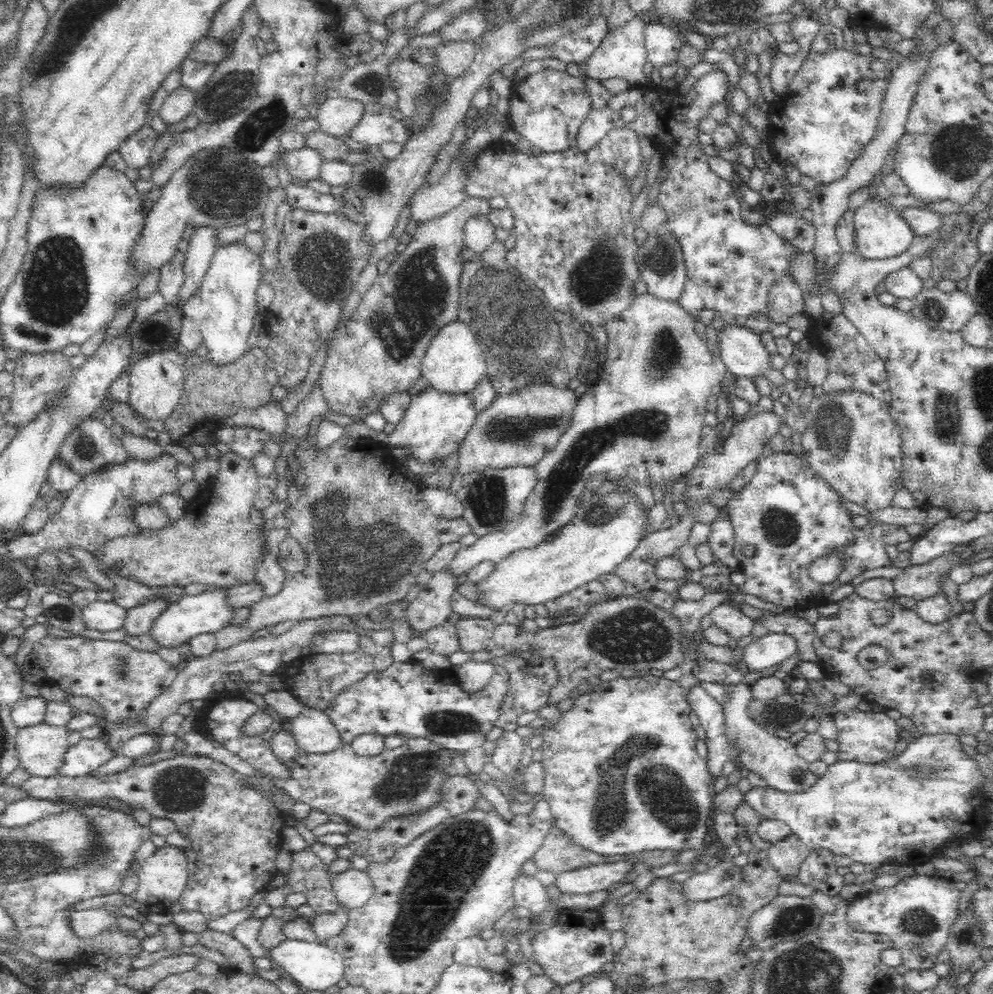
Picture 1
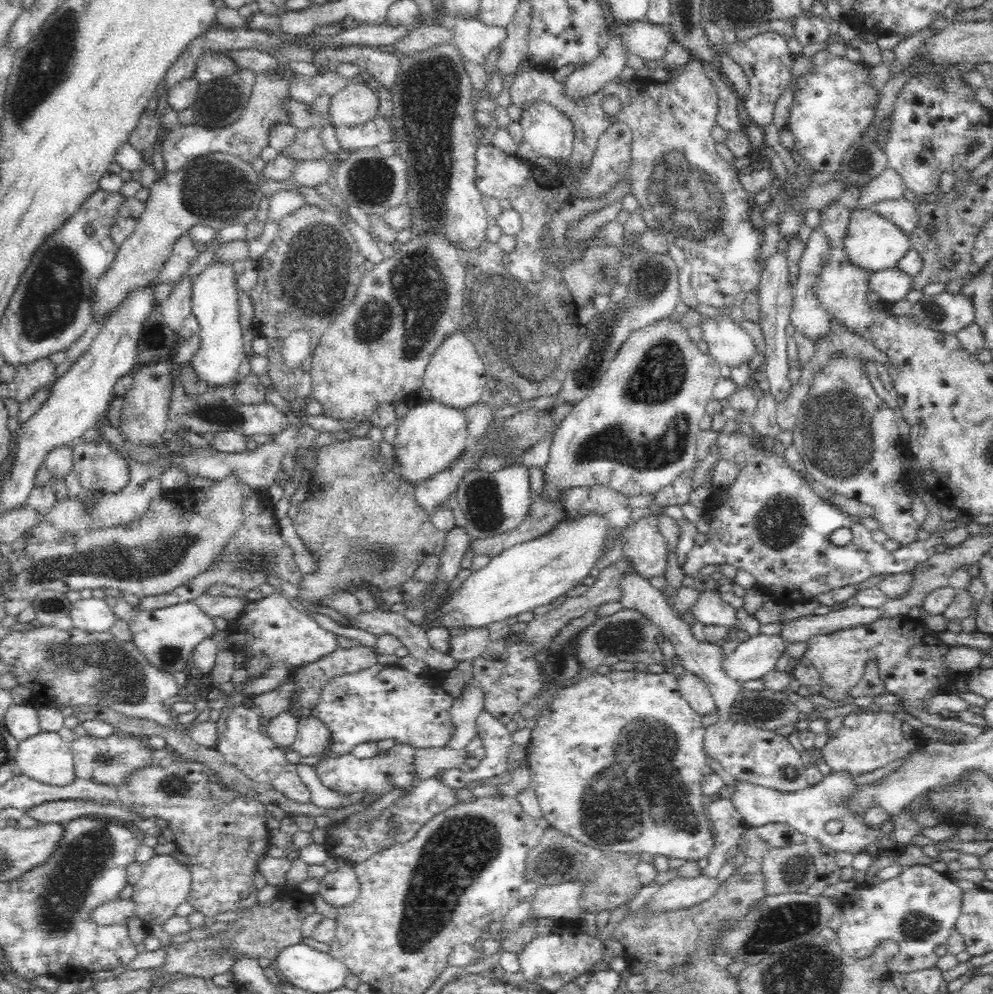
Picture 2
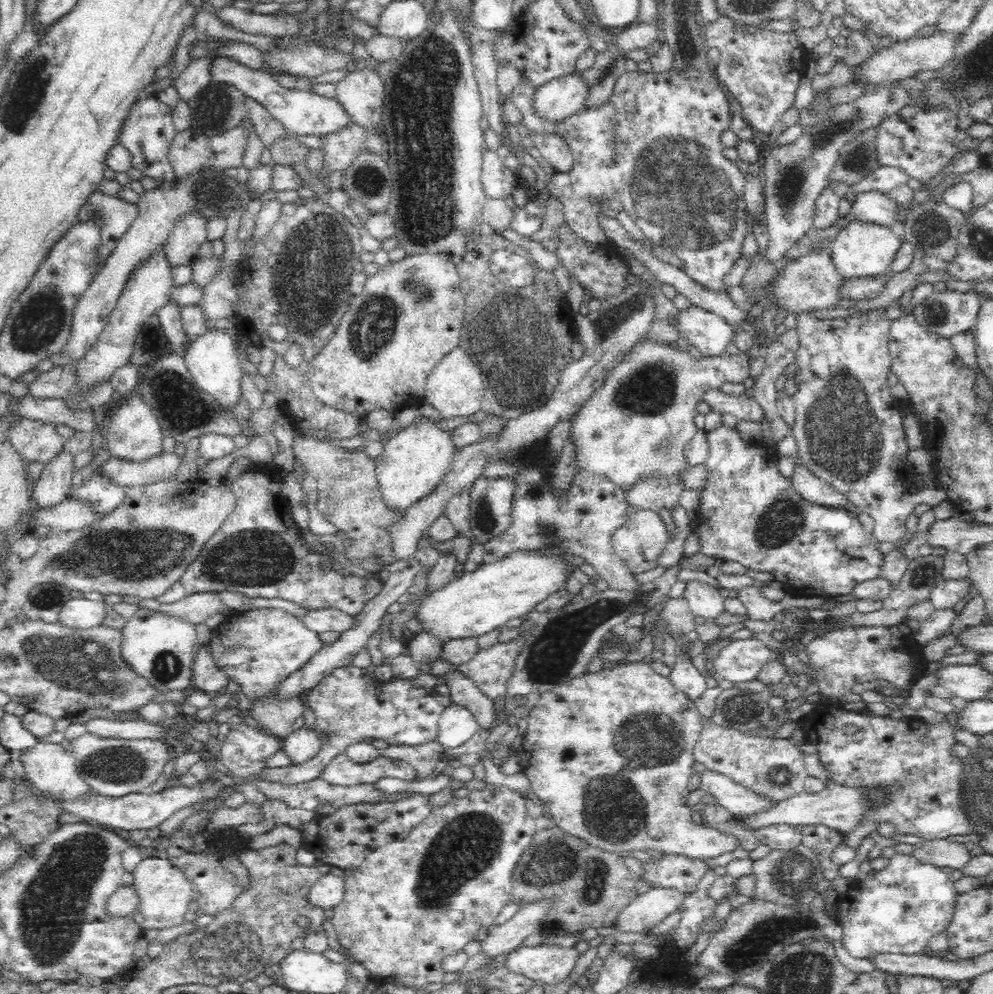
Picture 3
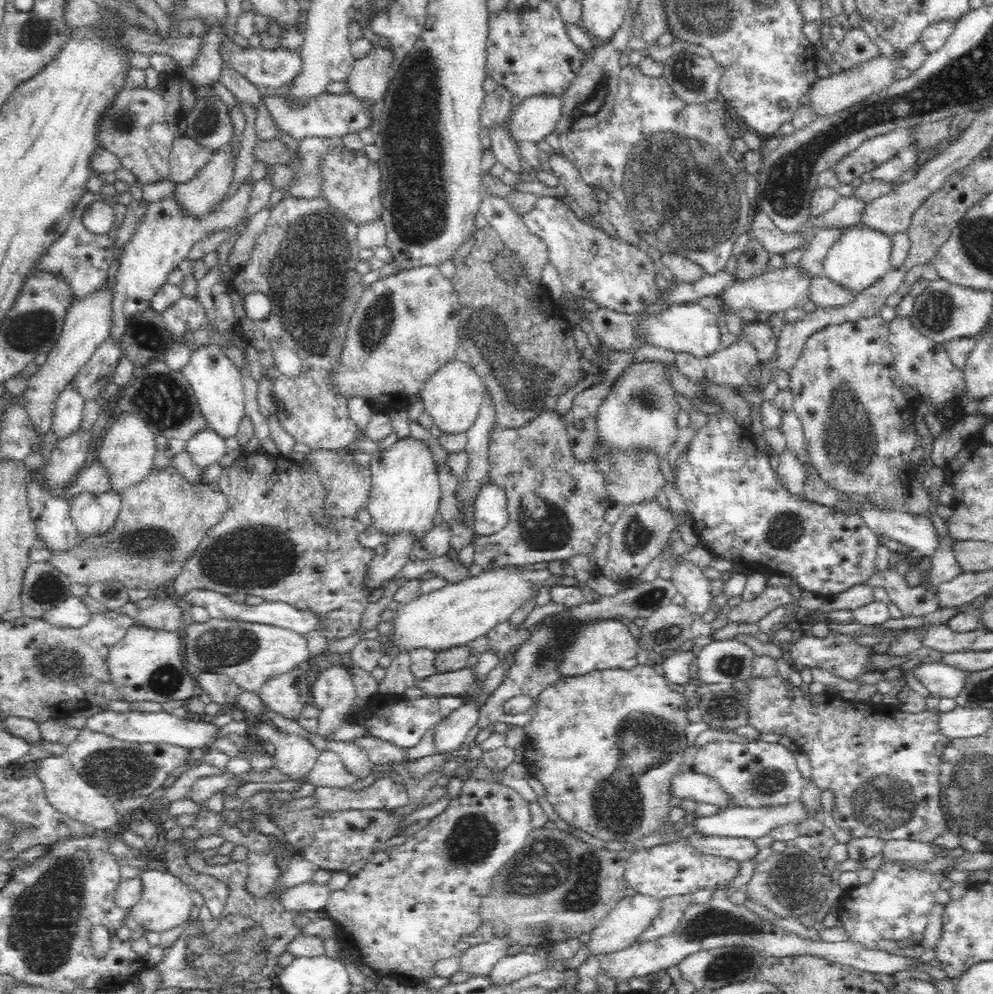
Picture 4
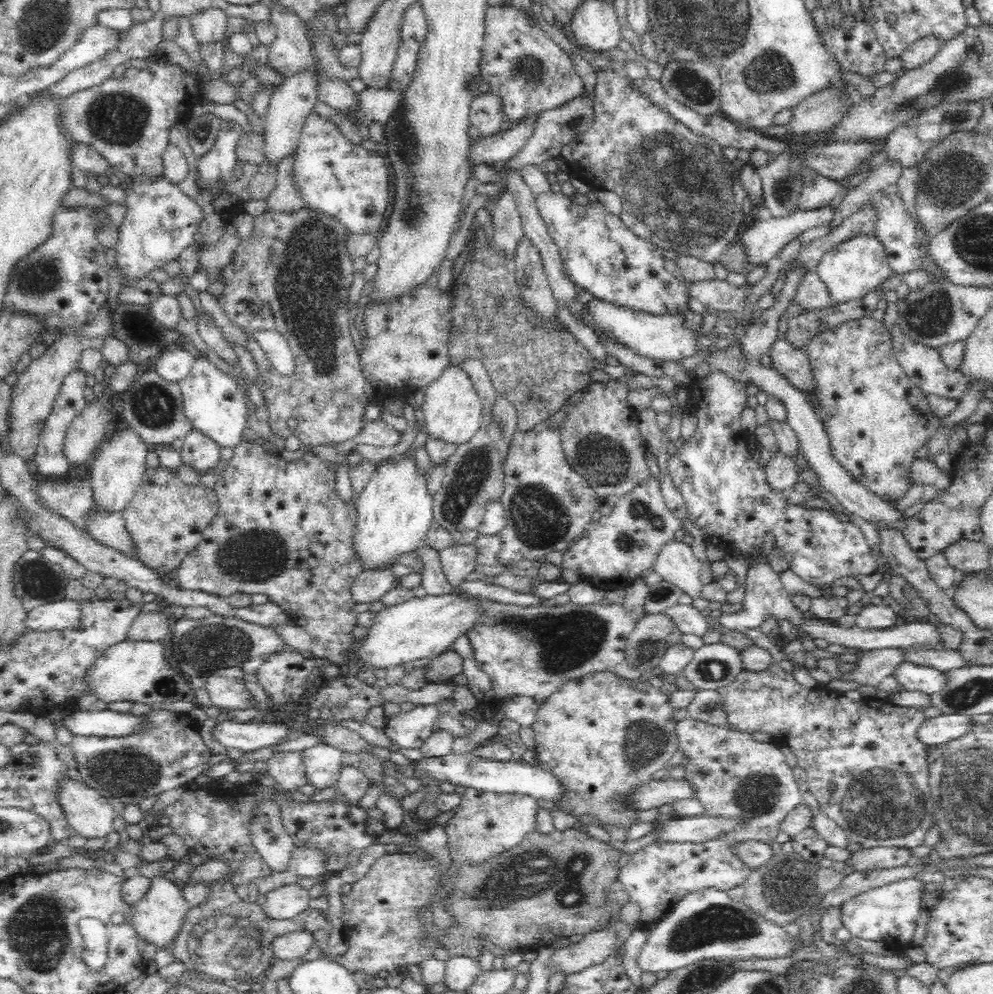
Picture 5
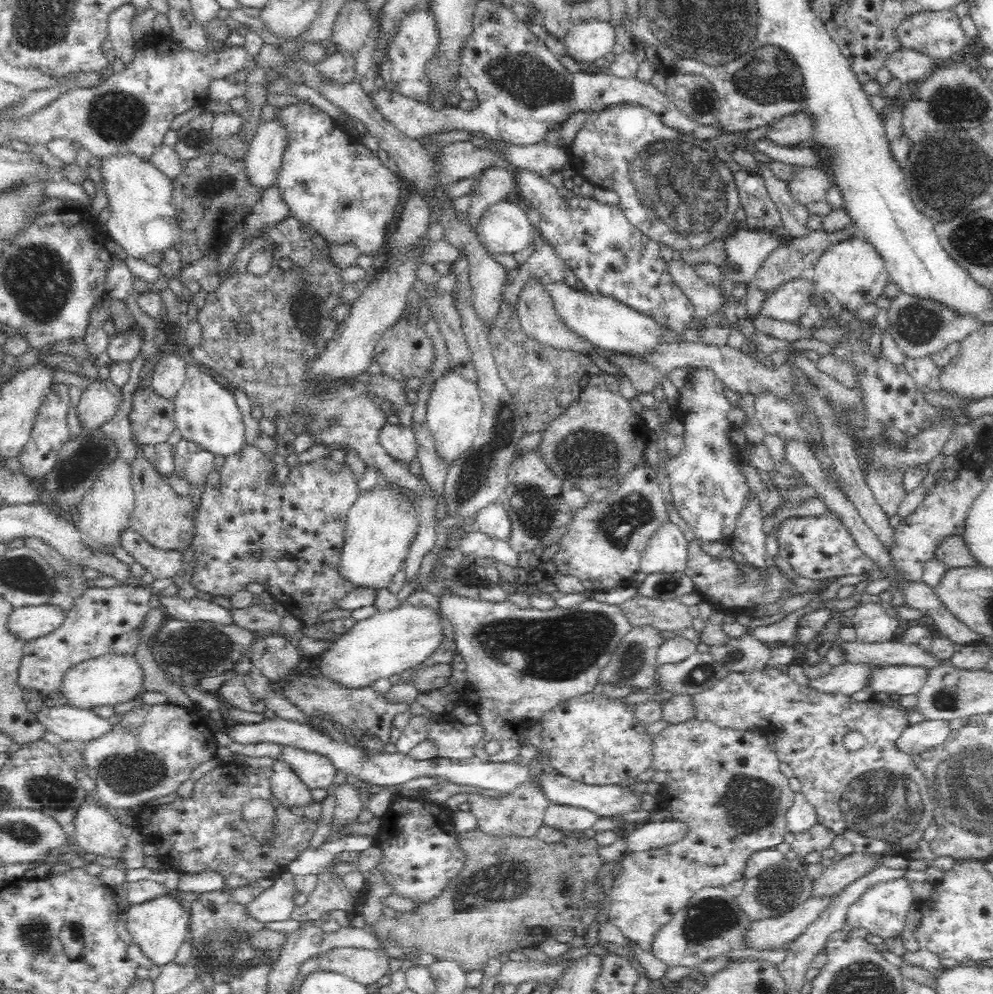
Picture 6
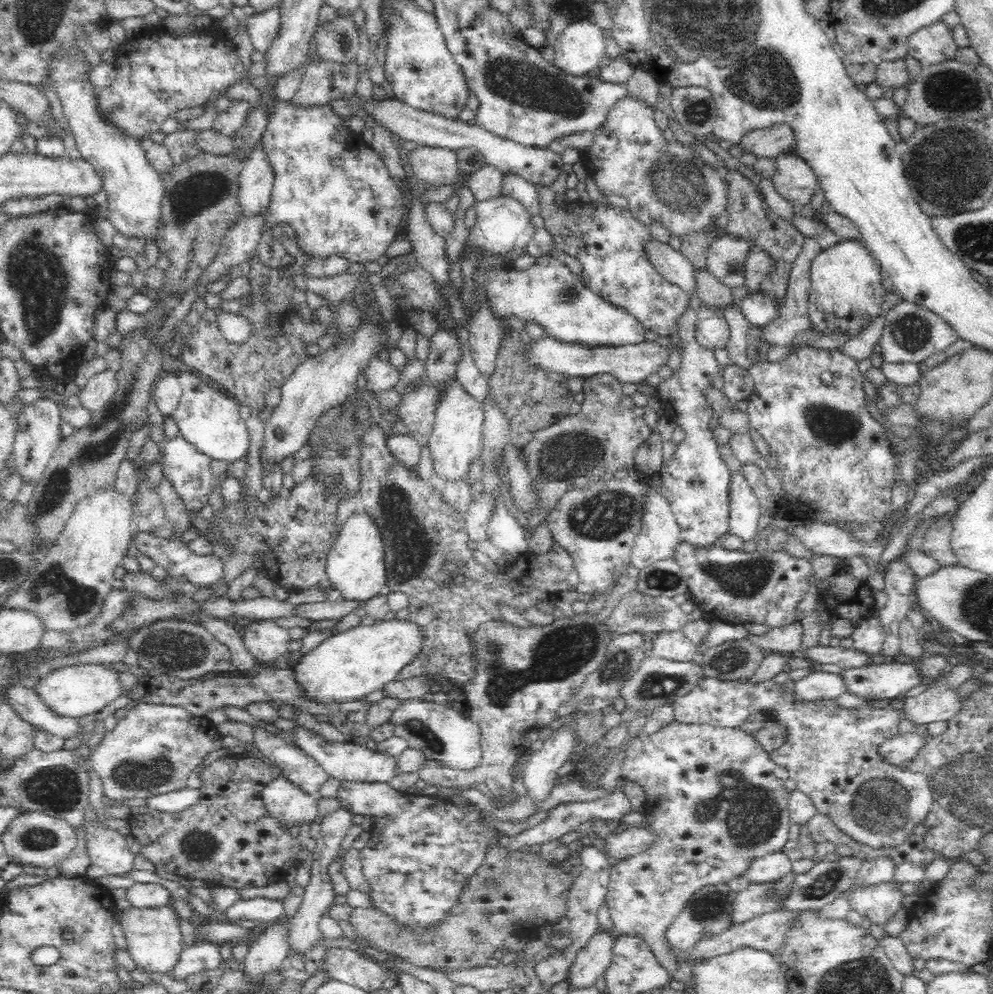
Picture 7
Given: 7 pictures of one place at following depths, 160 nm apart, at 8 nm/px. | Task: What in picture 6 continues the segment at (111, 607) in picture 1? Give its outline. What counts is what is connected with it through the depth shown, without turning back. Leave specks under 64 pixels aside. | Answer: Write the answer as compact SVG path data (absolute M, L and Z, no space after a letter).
M46 603L13 608L7 616L7 629L14 639L30 643L50 634L64 619L59 608Z

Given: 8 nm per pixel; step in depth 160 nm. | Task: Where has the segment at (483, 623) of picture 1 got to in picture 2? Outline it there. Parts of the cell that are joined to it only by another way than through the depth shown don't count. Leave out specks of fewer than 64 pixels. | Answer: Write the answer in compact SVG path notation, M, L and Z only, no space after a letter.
M456 628L450 630L450 647L447 653L459 662L472 662L484 652L491 641L486 628Z

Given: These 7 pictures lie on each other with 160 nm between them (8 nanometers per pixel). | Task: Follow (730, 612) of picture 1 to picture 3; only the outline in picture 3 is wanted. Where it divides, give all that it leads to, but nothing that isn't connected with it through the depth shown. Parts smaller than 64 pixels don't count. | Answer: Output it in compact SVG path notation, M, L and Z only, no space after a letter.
M700 580L686 582L683 599L690 612L707 620L714 620L725 611L724 598L720 595L719 588Z

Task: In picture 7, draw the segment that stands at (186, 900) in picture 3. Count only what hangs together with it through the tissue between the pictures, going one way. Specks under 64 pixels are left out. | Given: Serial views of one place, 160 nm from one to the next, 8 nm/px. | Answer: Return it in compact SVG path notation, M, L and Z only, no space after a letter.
M170 907L158 909L132 908L122 914L121 927L126 937L127 951L136 964L136 970L146 974L168 974L179 961L183 949L181 928L176 912Z

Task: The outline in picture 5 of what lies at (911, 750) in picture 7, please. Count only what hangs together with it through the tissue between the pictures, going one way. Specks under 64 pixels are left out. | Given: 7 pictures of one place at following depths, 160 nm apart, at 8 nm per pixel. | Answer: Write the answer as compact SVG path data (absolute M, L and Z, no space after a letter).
M940 714L934 718L926 718L917 728L915 737L926 747L938 746L962 736L972 725L974 722L965 714Z

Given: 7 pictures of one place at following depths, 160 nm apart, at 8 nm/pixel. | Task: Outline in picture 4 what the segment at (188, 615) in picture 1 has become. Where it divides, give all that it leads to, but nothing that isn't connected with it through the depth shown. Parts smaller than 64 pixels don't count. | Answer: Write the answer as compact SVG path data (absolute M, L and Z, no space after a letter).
M135 624L128 629L126 637L114 644L106 659L107 674L121 700L130 703L150 700L164 704L169 700L192 698L198 692L192 674L186 672L182 664L180 632L162 633L138 628Z

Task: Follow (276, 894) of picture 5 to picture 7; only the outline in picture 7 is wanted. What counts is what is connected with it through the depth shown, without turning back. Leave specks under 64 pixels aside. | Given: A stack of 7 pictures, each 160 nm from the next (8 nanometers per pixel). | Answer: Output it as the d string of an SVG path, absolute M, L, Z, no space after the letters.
M256 898L255 900L238 900L230 908L226 908L224 916L228 922L240 922L240 920L254 920L264 924L280 920L284 914L282 902Z

